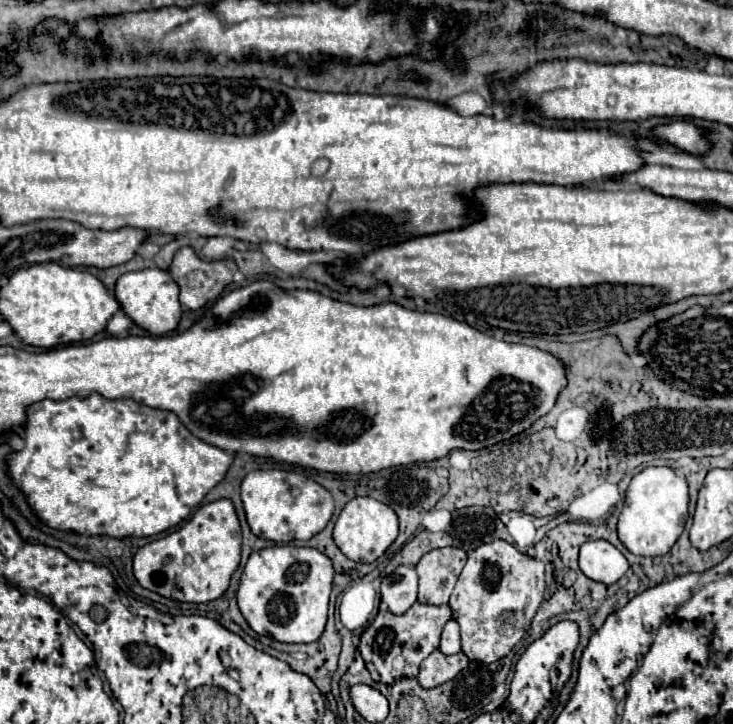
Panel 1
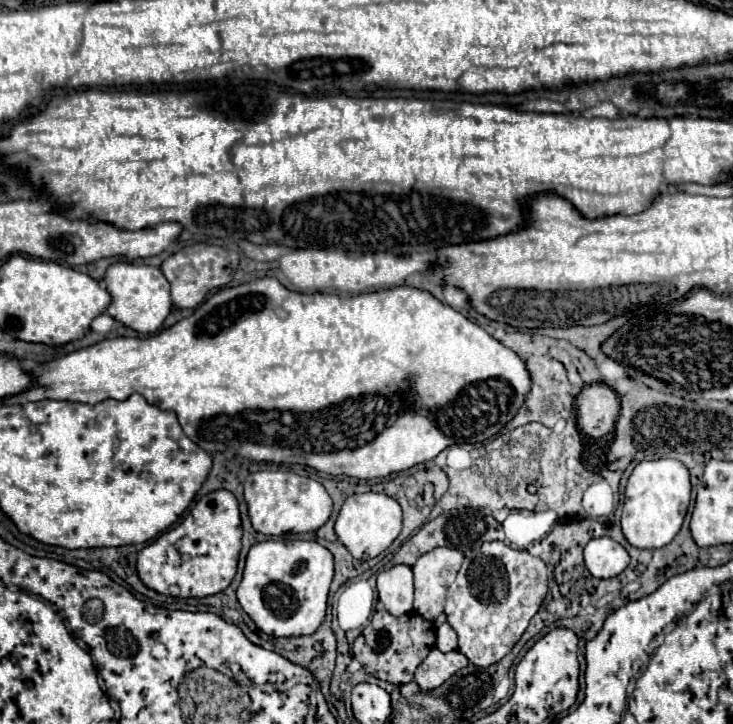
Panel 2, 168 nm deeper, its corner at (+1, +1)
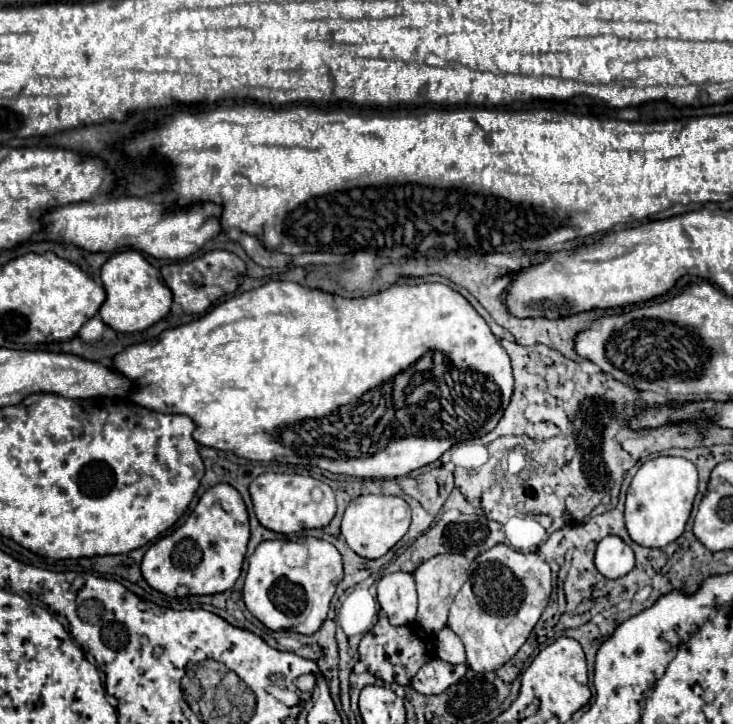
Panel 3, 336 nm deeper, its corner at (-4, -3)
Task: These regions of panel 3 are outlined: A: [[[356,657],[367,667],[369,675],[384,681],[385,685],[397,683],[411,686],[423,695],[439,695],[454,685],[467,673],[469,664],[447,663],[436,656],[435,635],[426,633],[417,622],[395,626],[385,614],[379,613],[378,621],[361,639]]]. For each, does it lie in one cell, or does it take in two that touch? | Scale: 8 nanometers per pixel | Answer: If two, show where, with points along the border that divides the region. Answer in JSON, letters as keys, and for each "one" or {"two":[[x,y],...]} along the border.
{"A":{"two":[[436,656],[431,658],[416,672],[410,681],[410,685]]}}

